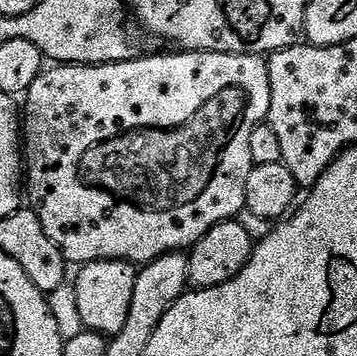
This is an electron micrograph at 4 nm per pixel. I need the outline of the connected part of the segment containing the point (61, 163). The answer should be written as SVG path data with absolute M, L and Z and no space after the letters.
M192 50L192 51L190 51L190 52L175 52L175 53L179 53L179 54L151 54L151 53L148 53L148 54L147 54L147 55L146 55L146 56L144 56L144 57L141 57L141 58L134 58L134 60L133 60L133 61L132 61L132 62L106 62L106 63L105 63L105 64L104 64L104 66L81 66L81 65L78 65L78 64L59 64L59 65L56 65L56 66L55 66L55 67L54 67L54 68L47 68L47 69L44 69L44 71L43 71L43 73L42 73L42 74L40 74L40 76L39 76L39 79L38 79L38 80L36 80L36 82L35 82L35 83L33 83L33 85L31 85L31 86L30 86L30 88L29 88L29 89L27 89L27 92L26 92L26 95L25 95L25 101L27 101L27 107L26 107L26 106L25 106L25 105L24 105L24 106L23 106L23 107L22 107L22 110L21 110L21 142L22 142L22 145L23 145L23 146L24 146L24 147L25 147L25 194L26 194L26 197L27 197L27 194L28 194L28 196L29 196L29 197L31 197L31 202L29 202L29 206L30 206L30 209L32 209L32 210L34 210L34 211L35 211L35 215L37 215L37 216L38 216L38 217L39 217L39 219L40 219L40 220L41 220L41 228L45 228L45 236L49 236L49 240L53 240L53 244L57 244L57 248L61 248L61 252L62 252L62 253L63 253L63 259L64 259L64 260L66 260L66 262L67 262L67 263L69 263L69 264L86 264L86 263L88 263L88 262L96 262L96 261L97 261L97 260L121 260L121 261L122 261L122 262L130 262L130 263L132 263L132 264L146 264L146 263L148 263L148 262L151 262L151 261L153 261L153 260L154 260L154 259L155 259L155 258L160 258L160 257L161 257L161 256L162 256L162 255L163 255L163 254L174 254L174 253L176 253L176 252L183 252L183 251L186 251L186 250L187 250L187 249L188 249L188 248L190 248L190 247L192 247L192 246L194 246L194 245L195 245L195 243L196 243L196 242L199 242L199 241L201 241L201 240L202 240L202 238L204 238L204 237L205 237L205 236L206 236L206 235L207 235L207 233L209 233L209 231L210 231L210 230L212 230L212 229L213 229L213 227L214 227L214 226L216 226L216 225L217 225L217 224L221 224L221 223L222 223L222 222L229 222L229 221L232 221L232 220L235 220L235 219L238 219L238 216L239 216L239 214L240 214L240 213L241 213L241 211L242 211L242 210L244 210L244 208L245 208L245 184L249 184L249 172L250 172L250 171L251 171L251 168L252 168L252 165L253 165L253 163L252 163L252 160L251 160L251 157L250 157L250 156L249 156L249 139L251 139L251 137L253 137L253 128L257 128L257 127L258 127L258 126L261 126L261 125L264 125L264 123L266 123L266 122L267 122L267 113L268 113L268 112L269 112L269 108L270 108L270 107L271 107L271 77L270 77L270 76L269 76L269 68L268 68L268 67L267 67L267 63L268 63L268 59L267 59L267 58L266 58L266 57L264 57L264 55L261 55L261 54L226 54L226 53L225 53L225 52L205 52L205 51L204 51L204 50Z

